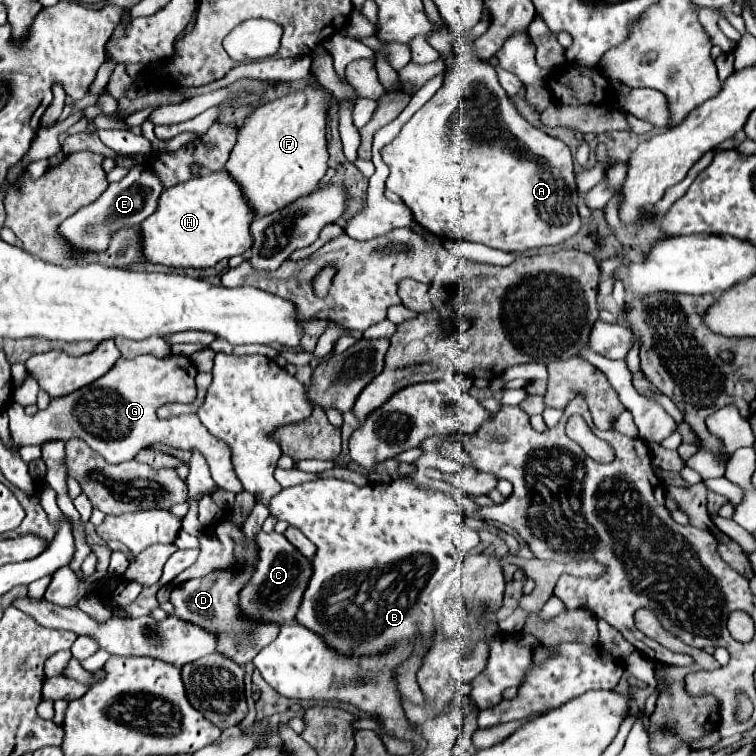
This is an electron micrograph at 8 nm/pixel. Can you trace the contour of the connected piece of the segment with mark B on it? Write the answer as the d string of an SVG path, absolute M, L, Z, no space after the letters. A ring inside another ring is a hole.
M321 478L281 490L269 504L269 510L279 520L287 520L299 528L315 546L313 576L297 612L297 622L321 634L331 648L341 654L367 656L387 650L395 640L415 638L419 632L431 634L433 608L429 594L437 580L455 566L453 534L463 530L463 508L455 498L441 492L419 490L411 478L393 480L389 484L369 482L355 486L345 480Z

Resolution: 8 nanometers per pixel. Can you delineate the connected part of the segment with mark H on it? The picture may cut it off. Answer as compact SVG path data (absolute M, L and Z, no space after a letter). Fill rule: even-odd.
M225 170L197 176L163 190L157 210L141 222L143 258L151 264L175 268L211 268L223 258L233 258L251 248L251 222L251 208Z

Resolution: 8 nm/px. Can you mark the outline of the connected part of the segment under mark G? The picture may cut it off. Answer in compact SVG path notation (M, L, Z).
M137 356L133 360L119 358L109 374L67 396L51 398L51 404L35 416L27 416L21 404L11 404L7 408L11 436L19 446L41 446L43 442L57 438L81 438L109 464L129 462L141 448L155 444L169 444L183 450L197 448L207 458L215 484L221 490L239 494L243 492L243 486L239 484L231 464L231 448L221 440L215 440L215 436L199 424L197 416L179 416L171 420L159 420L155 416L159 406L167 402L187 402L187 398L197 394L195 374L195 364L187 356L169 356L163 360L155 356Z

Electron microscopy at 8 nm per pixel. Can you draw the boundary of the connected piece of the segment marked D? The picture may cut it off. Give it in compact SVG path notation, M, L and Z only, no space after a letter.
M241 568L221 570L215 574L209 574L205 578L187 580L171 590L171 602L175 606L175 614L187 622L201 624L203 628L209 628L213 632L219 632L219 652L231 660L235 660L239 666L245 666L251 662L263 646L273 642L279 634L277 624L255 624L247 620L239 620L239 608L237 608L237 594L243 588L243 584L251 578L253 572L241 572Z

